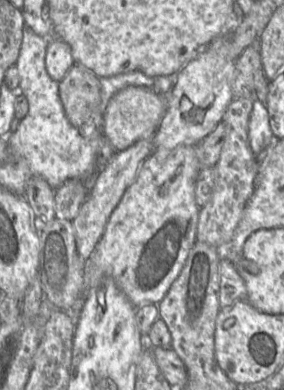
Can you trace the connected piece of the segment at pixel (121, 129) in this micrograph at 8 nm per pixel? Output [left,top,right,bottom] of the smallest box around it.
[103,86,168,151]

